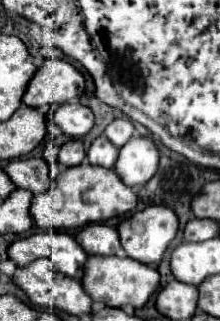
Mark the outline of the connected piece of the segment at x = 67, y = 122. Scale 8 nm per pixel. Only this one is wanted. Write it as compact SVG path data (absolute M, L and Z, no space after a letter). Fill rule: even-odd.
M63 103L55 109L53 123L57 123L65 135L77 139L93 127L93 111L81 103Z

